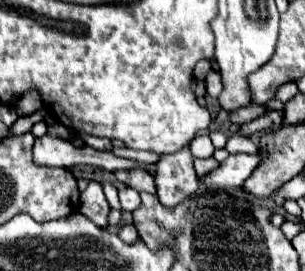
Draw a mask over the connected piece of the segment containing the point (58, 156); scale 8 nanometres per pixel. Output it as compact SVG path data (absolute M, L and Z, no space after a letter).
M50 134L36 138L34 162L42 164L42 166L62 166L62 168L72 168L74 164L90 164L90 166L98 166L98 168L104 168L110 172L120 170L120 168L132 168L138 164L138 166L144 166L146 170L150 170L150 174L154 174L154 164L140 164L134 160L118 158L112 152L94 150L90 146L76 148L66 138L50 136Z

